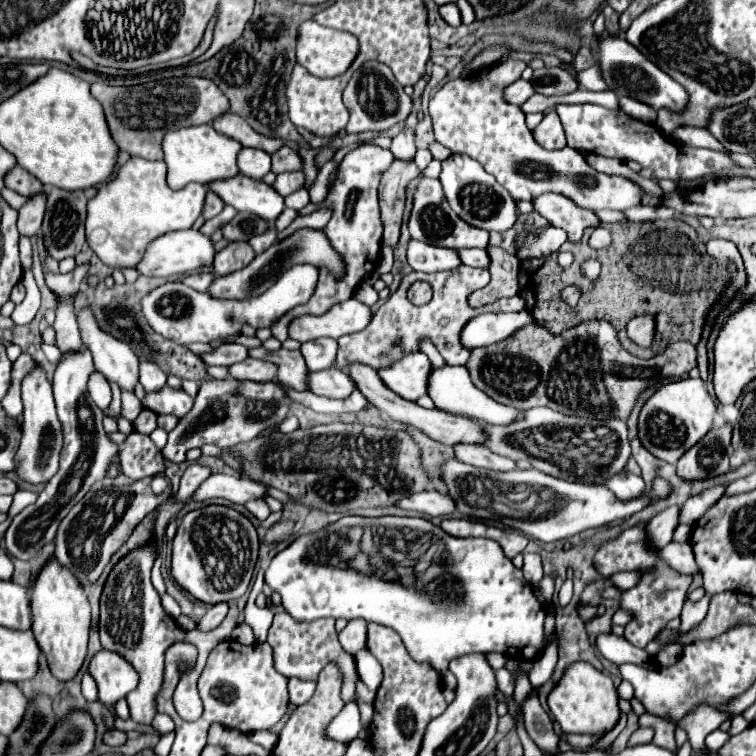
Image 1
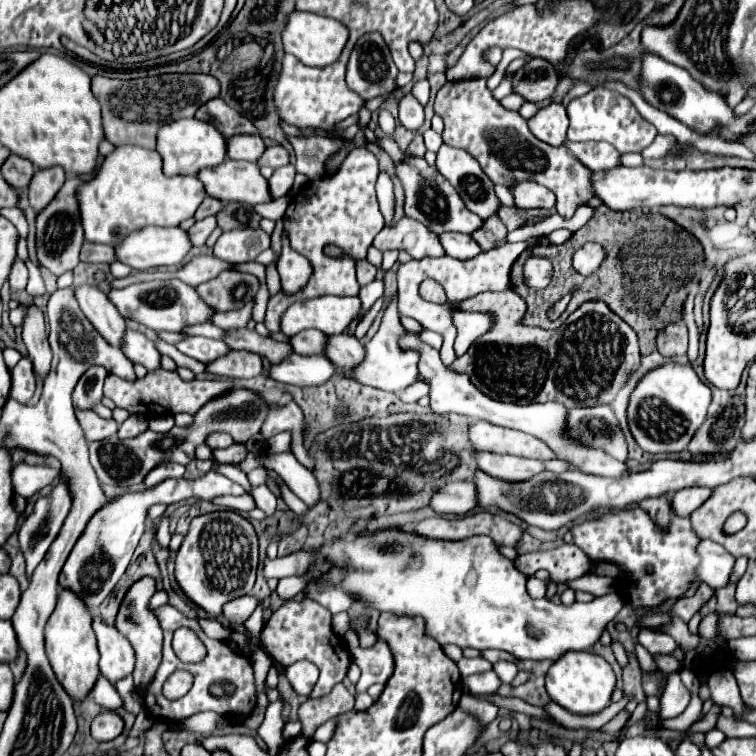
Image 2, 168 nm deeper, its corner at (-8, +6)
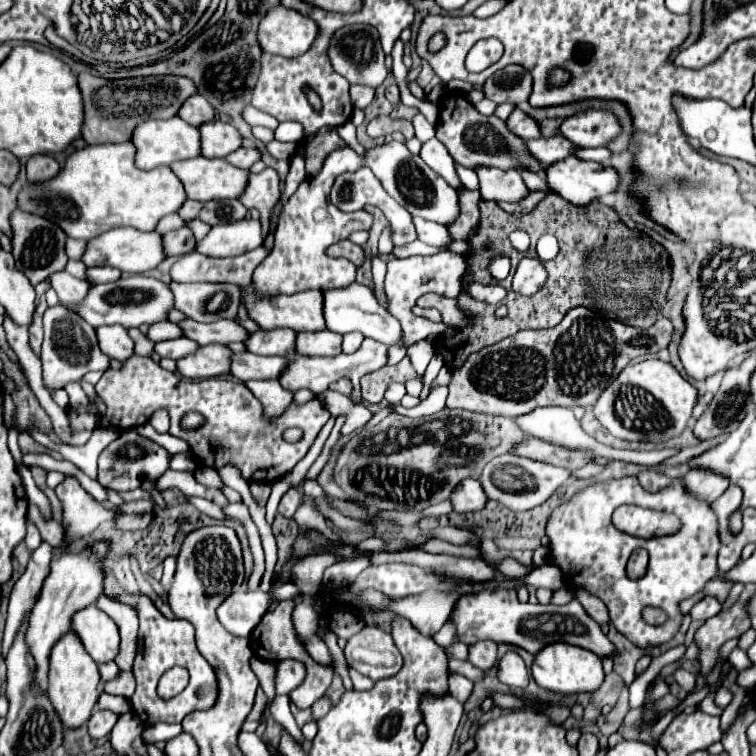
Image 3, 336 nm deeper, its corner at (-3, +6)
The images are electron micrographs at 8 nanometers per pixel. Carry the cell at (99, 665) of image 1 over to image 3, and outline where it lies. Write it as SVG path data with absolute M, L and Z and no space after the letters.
M93 604L73 614L71 632L77 634L95 662L109 662L119 652L117 624Z

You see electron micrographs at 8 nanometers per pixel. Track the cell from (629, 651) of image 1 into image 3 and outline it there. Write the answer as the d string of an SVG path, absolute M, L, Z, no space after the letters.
M683 668L675 672L675 680L677 680L677 684L679 684L685 692L689 692L689 694L697 688L697 680L695 680L695 676L693 676L691 672L683 670Z

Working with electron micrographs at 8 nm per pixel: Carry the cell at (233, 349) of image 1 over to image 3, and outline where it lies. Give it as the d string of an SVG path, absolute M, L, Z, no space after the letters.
M173 338L173 340L165 340L165 342L157 342L155 344L155 352L159 356L167 356L167 358L183 358L183 354L191 354L197 350L197 342L191 342L189 338Z

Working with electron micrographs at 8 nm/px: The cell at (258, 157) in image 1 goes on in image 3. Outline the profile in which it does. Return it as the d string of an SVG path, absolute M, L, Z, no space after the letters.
M221 120L205 122L199 126L201 132L201 156L205 158L225 158L241 146L241 134L231 124Z

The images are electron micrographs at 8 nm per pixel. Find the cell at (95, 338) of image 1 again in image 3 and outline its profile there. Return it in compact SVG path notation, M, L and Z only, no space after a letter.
M65 270L51 274L49 282L61 302L79 302L79 298L83 298L83 294L87 294L89 290L89 284L85 280L79 280Z

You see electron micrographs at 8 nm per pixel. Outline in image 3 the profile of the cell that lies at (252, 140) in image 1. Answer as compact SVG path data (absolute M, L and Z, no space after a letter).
M193 94L181 104L177 116L183 118L191 126L201 126L203 122L213 120L213 106L201 94Z

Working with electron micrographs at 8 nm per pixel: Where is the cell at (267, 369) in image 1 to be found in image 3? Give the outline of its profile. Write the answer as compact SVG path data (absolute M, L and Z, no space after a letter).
M205 344L199 346L189 356L177 360L177 372L189 380L203 380L227 374L227 358L231 350L223 344Z

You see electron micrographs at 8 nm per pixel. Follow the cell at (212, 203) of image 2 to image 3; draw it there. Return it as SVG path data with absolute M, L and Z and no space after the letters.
M185 200L177 214L179 214L185 222L189 222L189 220L193 220L193 218L197 218L197 216L199 216L201 206L203 206L203 204L199 204L199 202L195 202L195 200Z

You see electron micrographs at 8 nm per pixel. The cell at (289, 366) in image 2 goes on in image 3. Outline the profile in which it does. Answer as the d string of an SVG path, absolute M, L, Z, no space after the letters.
M251 352L231 354L229 374L237 380L257 380L257 378L279 378L283 370L281 356L255 356Z

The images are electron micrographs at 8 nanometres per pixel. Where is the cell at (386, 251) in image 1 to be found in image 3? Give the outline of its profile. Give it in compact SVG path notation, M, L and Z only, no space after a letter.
M365 338L361 348L355 354L339 354L333 358L323 358L323 356L299 356L299 354L285 354L283 356L287 360L287 366L283 368L283 374L279 376L279 382L283 388L287 390L299 390L299 388L309 388L315 392L315 396L323 394L331 382L335 382L337 378L349 378L353 382L353 386L359 384L359 378L363 374L369 374L373 370L379 370L381 366L385 366L387 362L387 346L373 340L373 338Z

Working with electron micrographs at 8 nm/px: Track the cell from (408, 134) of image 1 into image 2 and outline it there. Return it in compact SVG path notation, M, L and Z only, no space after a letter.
M408 94L408 96L404 96L400 100L400 116L398 116L398 120L400 120L400 124L404 128L408 128L412 132L418 132L422 128L422 124L424 124L424 108L412 94Z

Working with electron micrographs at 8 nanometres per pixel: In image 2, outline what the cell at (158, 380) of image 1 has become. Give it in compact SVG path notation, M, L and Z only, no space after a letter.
M126 330L124 334L124 350L126 358L130 358L134 364L142 364L146 366L148 372L160 370L160 358L162 354L158 352L158 348L154 346L154 342L150 342L144 334L134 332L134 330Z

